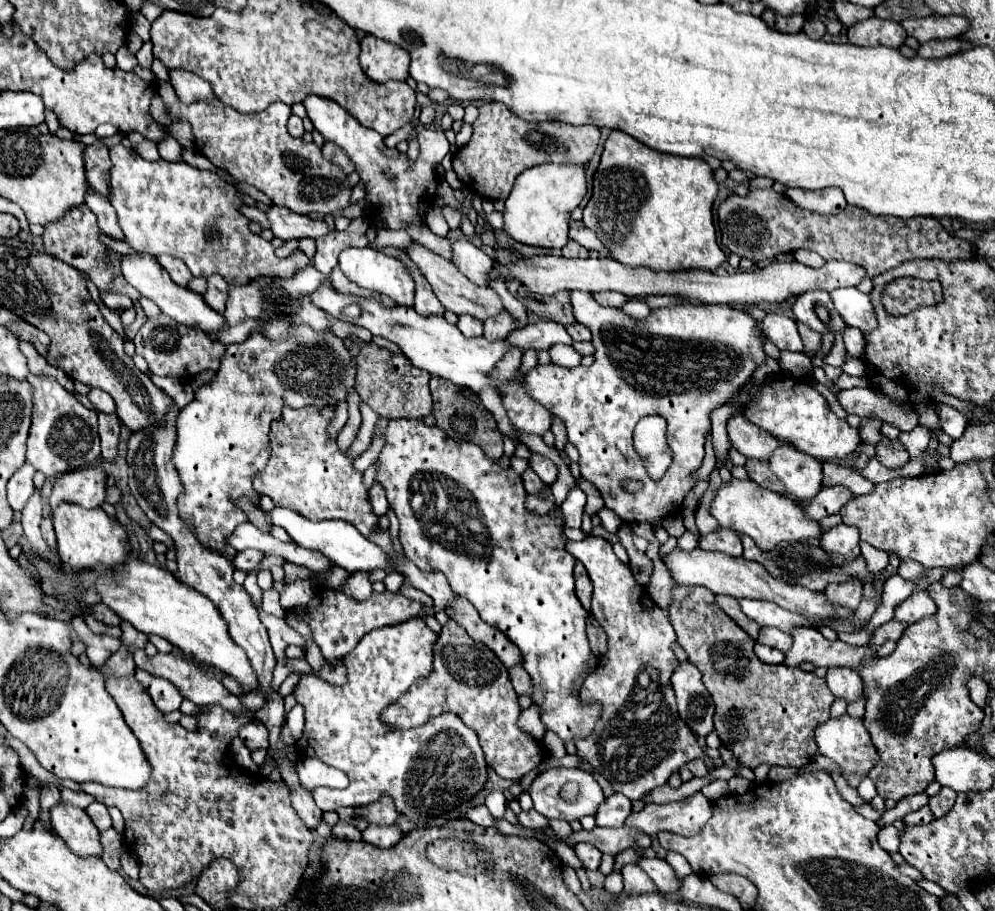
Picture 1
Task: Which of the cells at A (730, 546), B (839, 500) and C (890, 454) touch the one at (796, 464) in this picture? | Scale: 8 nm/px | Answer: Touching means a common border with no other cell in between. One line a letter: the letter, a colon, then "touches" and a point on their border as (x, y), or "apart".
A: apart
B: touches (818, 493)
C: apart

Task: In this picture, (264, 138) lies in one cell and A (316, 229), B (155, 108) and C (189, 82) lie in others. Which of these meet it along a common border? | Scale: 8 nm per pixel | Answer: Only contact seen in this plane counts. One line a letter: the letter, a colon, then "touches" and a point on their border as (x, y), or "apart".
A: touches (290, 209)
B: touches (165, 106)
C: touches (191, 102)

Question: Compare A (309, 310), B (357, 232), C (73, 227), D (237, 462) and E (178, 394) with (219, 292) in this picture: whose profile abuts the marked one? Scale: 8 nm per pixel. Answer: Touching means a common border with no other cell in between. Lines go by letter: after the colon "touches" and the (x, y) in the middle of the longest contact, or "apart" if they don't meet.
A: touches (227, 297)
B: touches (219, 274)
C: apart
D: apart
E: apart

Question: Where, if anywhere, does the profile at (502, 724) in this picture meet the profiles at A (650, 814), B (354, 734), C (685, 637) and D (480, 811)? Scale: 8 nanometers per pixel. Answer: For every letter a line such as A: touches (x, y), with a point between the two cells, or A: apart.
A: apart
B: touches (437, 714)
C: apart
D: apart

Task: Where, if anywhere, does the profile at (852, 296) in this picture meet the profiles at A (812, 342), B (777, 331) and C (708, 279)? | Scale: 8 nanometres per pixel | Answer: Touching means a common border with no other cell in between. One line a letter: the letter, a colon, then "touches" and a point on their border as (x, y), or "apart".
A: apart
B: apart
C: touches (842, 287)

